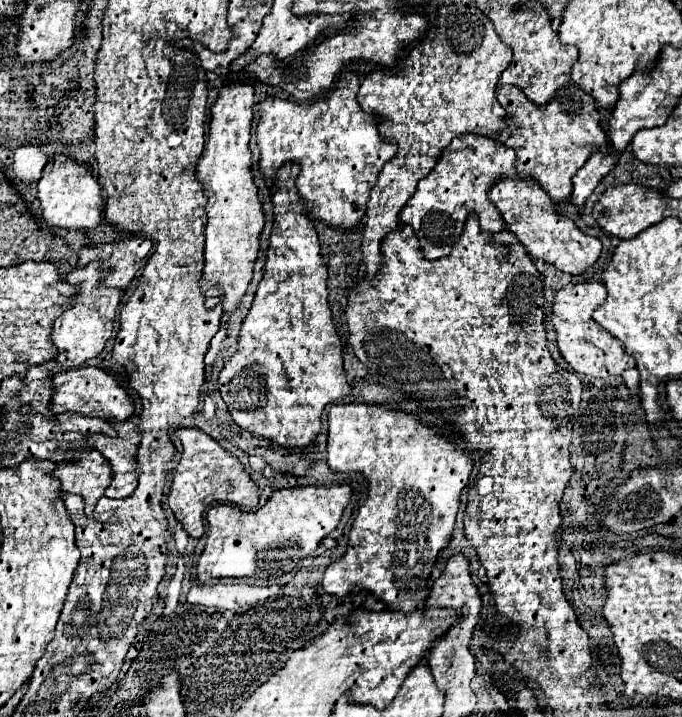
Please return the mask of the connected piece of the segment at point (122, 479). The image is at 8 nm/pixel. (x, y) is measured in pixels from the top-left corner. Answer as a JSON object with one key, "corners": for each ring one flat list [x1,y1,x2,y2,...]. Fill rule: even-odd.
{"corners":[[106,420,114,426,116,438,110,436,92,436,92,446,100,450,100,454,112,466,112,482,106,488,108,498,126,498,134,492,138,484,138,466,136,466,136,448,140,444,138,426,126,426,126,422]]}

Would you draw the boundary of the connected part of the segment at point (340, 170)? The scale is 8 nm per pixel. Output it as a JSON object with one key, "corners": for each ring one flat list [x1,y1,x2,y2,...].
{"corners":[[342,70,338,74,336,88,312,102,286,102,278,98,266,98,260,104,260,122,256,128,256,140,260,146,258,168,262,178,270,178,274,182,276,172,284,162,298,162,300,164,298,192,304,200,312,204,312,216,338,228,356,228,362,222,370,190,374,188,384,164,396,154,396,144,380,138,374,114,366,114,360,108,356,100,358,88,360,88,358,76,354,72]]}

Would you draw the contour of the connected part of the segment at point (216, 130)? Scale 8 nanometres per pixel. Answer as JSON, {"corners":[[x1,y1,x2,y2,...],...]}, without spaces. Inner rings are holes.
{"corners":[[238,82,224,86,216,104,212,106,212,120,208,126,208,138,204,152,198,160,198,180,204,184,208,194,208,224,206,224,206,248,204,248,204,278,202,292,206,296,206,307,213,308,224,296,224,316,232,314,244,296,258,256,258,236,264,226,262,204,258,188,252,182,250,166,250,124,252,124,254,86,250,82]]}

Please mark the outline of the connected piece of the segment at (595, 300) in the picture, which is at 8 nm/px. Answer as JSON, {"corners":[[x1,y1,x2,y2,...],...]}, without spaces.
{"corners":[[580,282,568,284,556,292,552,308,552,324,558,334,558,348,564,360,572,366,574,372,588,374,594,378,620,376,624,370,634,368,634,358,624,354,620,340,608,334,600,324,594,322,592,312,606,300,606,288,602,282]]}

